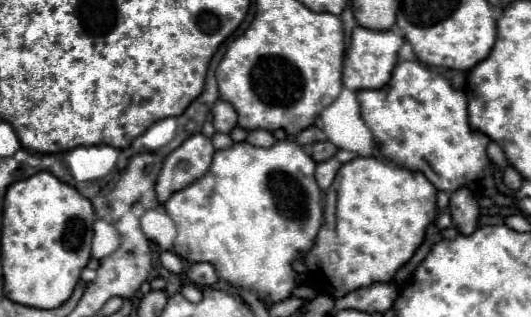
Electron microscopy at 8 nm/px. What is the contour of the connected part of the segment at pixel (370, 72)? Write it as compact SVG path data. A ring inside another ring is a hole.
M356 25L352 31L352 45L347 49L346 59L344 59L342 83L352 91L384 87L384 83L388 83L390 79L392 67L398 63L398 49L402 47L402 43L404 43L404 37L394 29L374 31L374 29Z

